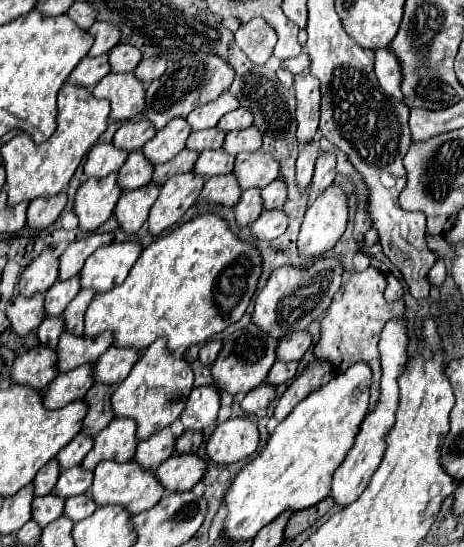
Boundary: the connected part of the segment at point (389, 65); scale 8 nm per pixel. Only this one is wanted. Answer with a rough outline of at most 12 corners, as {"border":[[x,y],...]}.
{"border":[[390,48],[376,50],[380,86],[404,102],[402,66]]}

